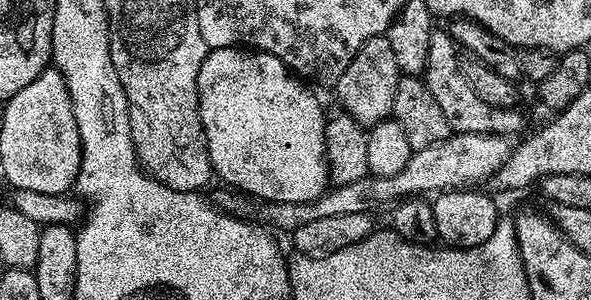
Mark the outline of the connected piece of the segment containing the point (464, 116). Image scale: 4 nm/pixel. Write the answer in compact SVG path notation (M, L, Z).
M436 27L432 31L432 39L428 45L428 63L424 80L428 91L432 91L436 104L440 111L444 111L444 119L448 119L451 130L457 133L475 133L476 135L498 134L509 138L512 133L518 133L522 129L522 117L517 108L501 109L484 103L474 92L472 87L460 75L460 53L445 28Z

